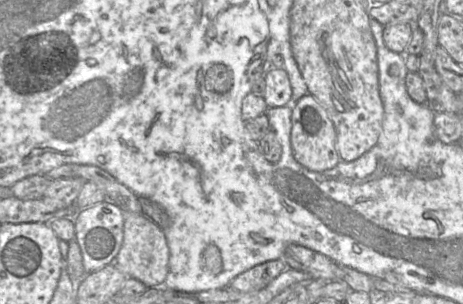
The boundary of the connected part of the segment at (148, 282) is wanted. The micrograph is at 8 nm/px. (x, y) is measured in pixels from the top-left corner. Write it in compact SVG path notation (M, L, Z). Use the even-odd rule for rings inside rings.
M123 213L123 243L114 264L127 277L142 282L147 288L162 286L168 274L169 248L162 228L143 214Z

